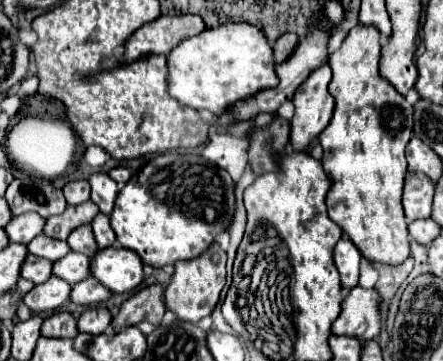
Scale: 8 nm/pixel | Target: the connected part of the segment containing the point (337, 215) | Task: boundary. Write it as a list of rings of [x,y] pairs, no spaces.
[[[358,23],[340,49],[330,55],[330,93],[336,99],[336,109],[318,139],[324,147],[322,167],[332,181],[326,195],[330,219],[340,225],[368,261],[398,265],[410,255],[400,201],[406,175],[404,149],[412,137],[412,105],[382,79],[380,49],[378,29]]]

